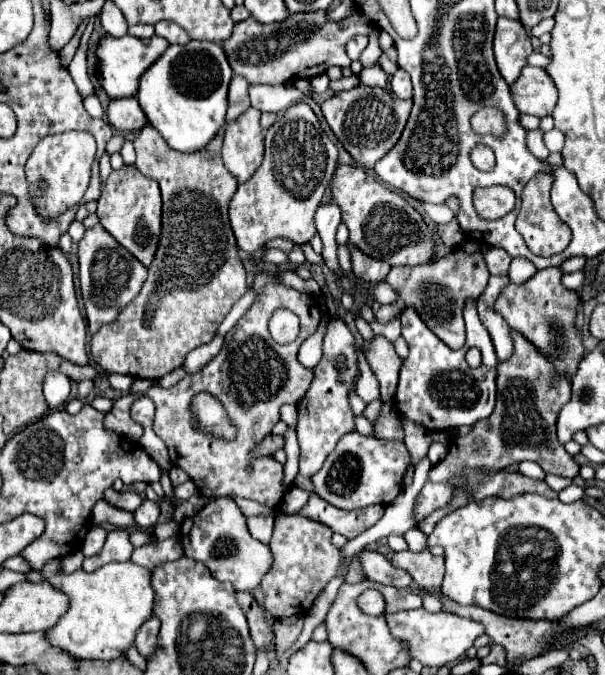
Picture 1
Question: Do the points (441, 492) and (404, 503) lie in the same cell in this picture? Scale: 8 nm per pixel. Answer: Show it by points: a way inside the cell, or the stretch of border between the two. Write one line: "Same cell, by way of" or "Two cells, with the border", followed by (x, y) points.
Two cells, with the border (417, 522), (414, 511), (415, 504), (418, 495), (421, 493), (421, 490), (424, 488), (424, 485), (429, 480)

